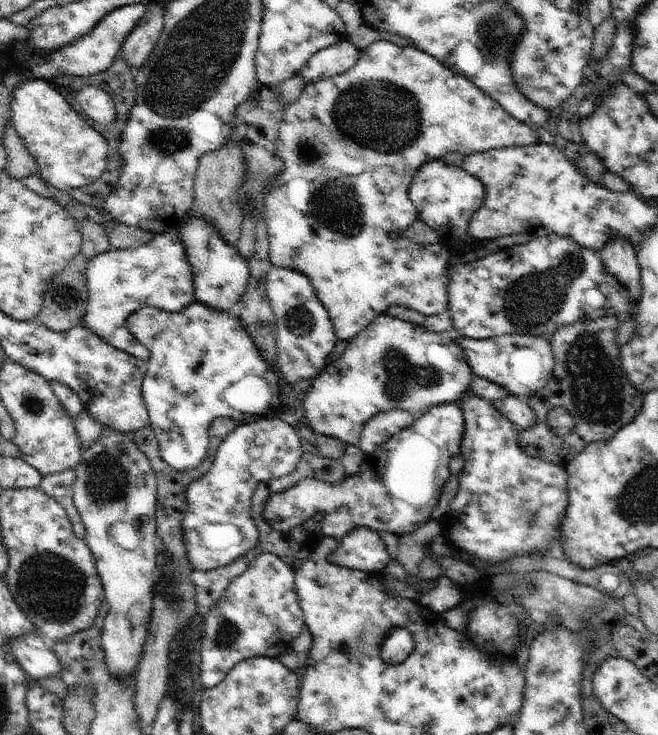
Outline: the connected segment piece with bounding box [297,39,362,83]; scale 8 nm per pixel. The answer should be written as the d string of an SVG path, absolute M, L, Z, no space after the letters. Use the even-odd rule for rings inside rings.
M343 39L320 50L318 54L314 54L297 75L304 78L307 83L332 78L350 70L350 67L358 62L360 52L362 49L353 44L351 40Z

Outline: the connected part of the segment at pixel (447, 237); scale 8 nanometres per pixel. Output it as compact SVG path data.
M444 160L426 162L411 179L408 194L418 209L419 219L440 234L437 248L449 251L450 255L460 256L480 244L468 236L468 222L485 195L484 185L474 175L468 174L462 167L449 165Z

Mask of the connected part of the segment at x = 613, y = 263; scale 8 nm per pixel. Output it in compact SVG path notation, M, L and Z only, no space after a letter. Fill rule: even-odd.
M614 238L599 252L602 264L608 274L612 274L628 292L632 302L638 306L642 298L641 272L636 249L628 238Z

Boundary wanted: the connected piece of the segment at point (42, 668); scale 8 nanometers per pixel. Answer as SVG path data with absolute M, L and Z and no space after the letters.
M30 632L26 636L10 640L8 644L16 656L15 660L32 679L52 678L60 672L58 656L46 646L41 635Z

